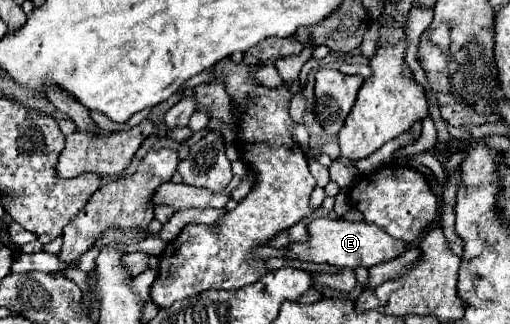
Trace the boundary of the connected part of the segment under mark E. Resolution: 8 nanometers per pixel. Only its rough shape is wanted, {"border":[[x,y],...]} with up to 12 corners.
{"border":[[318,218],[306,242],[288,246],[306,262],[370,268],[408,242],[382,226]]}

